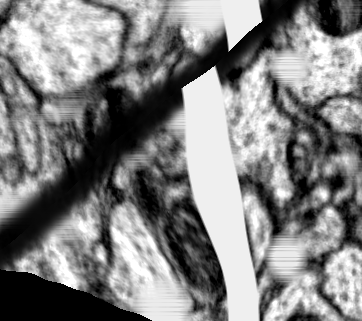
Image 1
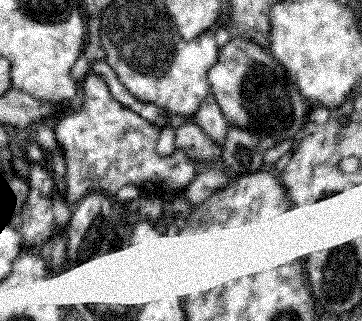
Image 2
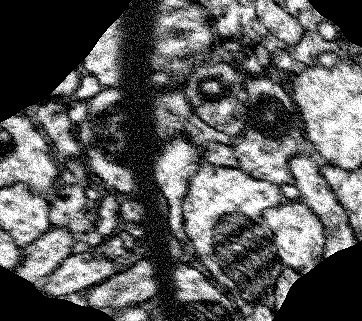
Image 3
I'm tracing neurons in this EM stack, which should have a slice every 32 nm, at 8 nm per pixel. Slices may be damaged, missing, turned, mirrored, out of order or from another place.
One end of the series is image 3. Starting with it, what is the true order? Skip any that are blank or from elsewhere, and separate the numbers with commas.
3, 1, 2

